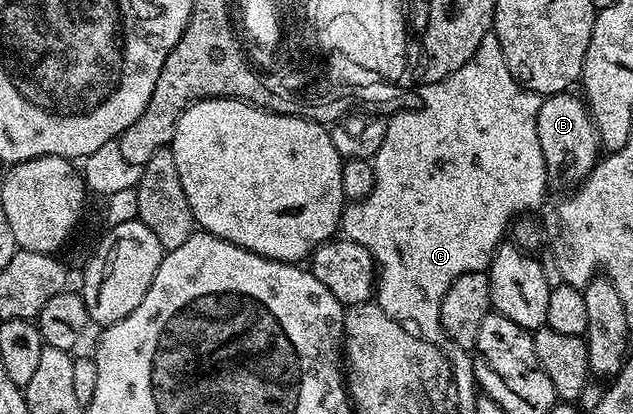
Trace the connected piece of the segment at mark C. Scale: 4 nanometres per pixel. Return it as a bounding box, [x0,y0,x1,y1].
[340,30,551,342]

